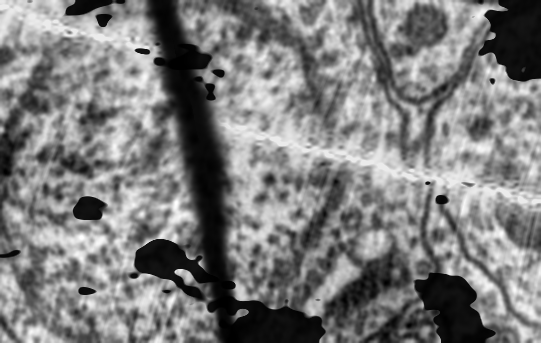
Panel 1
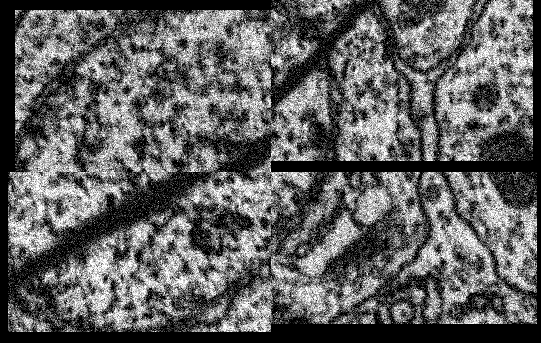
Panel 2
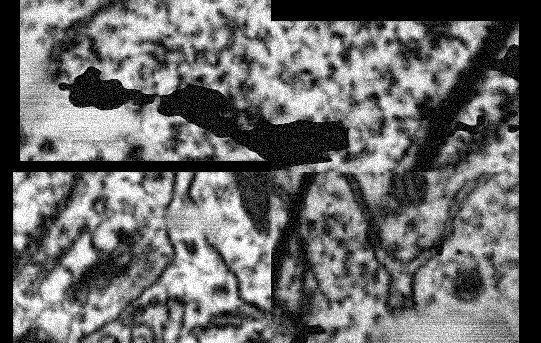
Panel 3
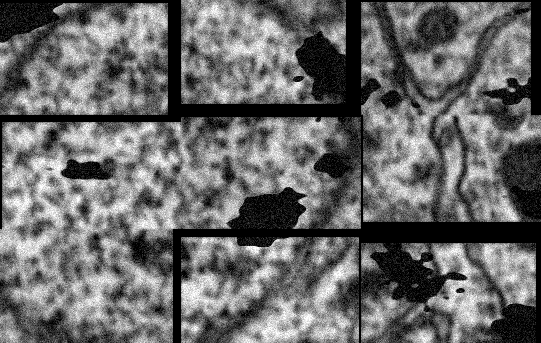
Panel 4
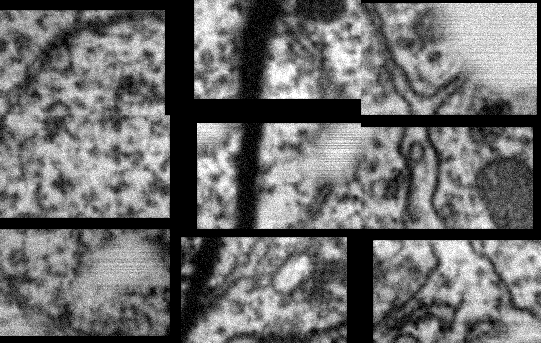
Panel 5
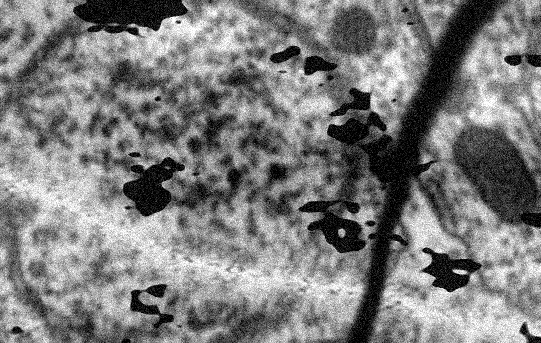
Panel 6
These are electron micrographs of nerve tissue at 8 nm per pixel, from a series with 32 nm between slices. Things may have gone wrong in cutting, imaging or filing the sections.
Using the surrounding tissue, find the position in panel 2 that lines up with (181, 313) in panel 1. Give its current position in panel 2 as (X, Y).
(137, 282)

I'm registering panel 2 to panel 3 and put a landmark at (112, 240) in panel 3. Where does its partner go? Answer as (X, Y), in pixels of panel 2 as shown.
(369, 216)

